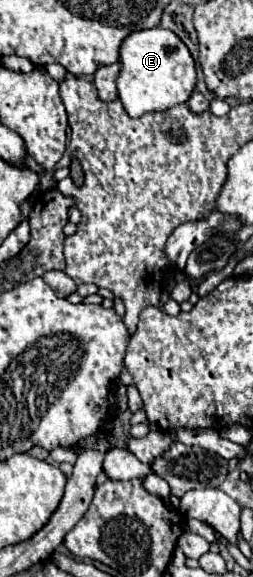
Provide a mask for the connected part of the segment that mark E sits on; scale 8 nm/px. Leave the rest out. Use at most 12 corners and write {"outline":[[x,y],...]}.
{"outline":[[164,27],[128,35],[118,97],[130,117],[186,103],[188,47]]}

